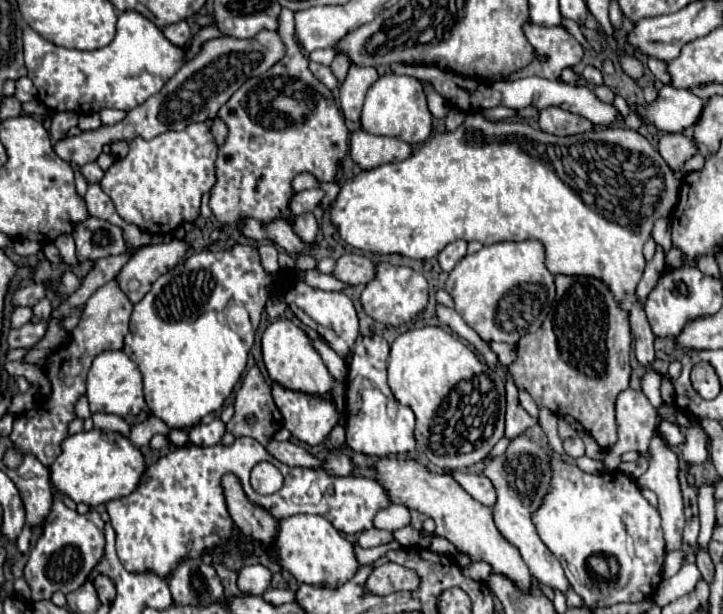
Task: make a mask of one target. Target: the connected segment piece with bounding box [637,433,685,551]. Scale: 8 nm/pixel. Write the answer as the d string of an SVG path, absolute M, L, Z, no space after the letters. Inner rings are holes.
M655 433L649 445L649 453L651 453L651 461L649 461L649 469L637 477L637 483L641 485L641 489L651 489L657 499L659 499L659 515L661 515L661 527L663 527L663 535L665 535L665 549L667 551L679 551L683 541L681 541L681 533L685 527L685 517L683 517L683 495L679 489L679 459L677 455L671 451L671 447Z

